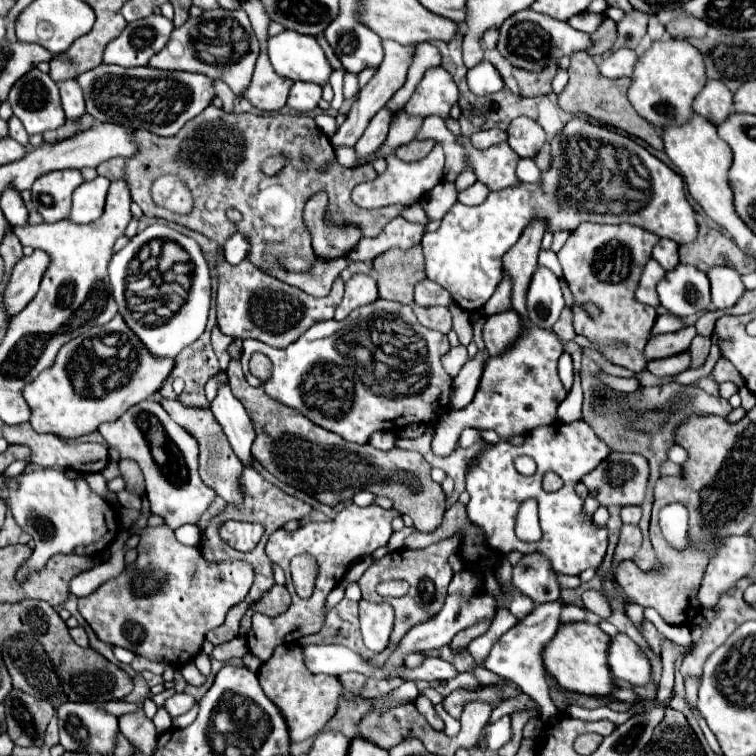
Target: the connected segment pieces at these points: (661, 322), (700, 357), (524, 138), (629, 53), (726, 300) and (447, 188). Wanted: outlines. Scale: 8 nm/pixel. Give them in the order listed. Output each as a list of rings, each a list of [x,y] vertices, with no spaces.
[[[659,316],[655,326],[651,328],[651,336],[663,334],[663,332],[675,332],[675,330],[681,330],[681,328],[683,328],[683,322],[677,316]]]
[[[695,336],[693,338],[691,348],[689,348],[689,352],[691,352],[691,366],[689,368],[691,370],[701,368],[705,364],[705,360],[709,356],[709,346],[711,346],[711,338],[707,338],[707,336]]]
[[[521,116],[521,118],[515,118],[509,128],[507,128],[507,134],[509,134],[509,146],[521,156],[521,158],[533,158],[541,146],[545,144],[545,132],[543,128],[527,118],[527,116]]]
[[[621,48],[621,50],[613,52],[613,54],[599,66],[599,70],[601,70],[603,74],[607,74],[607,72],[633,72],[637,58],[639,58],[639,56],[637,56],[635,50]]]
[[[717,266],[717,268],[711,268],[707,272],[707,276],[709,276],[709,282],[711,282],[713,304],[719,310],[735,306],[741,300],[741,296],[745,294],[745,290],[747,290],[743,280],[741,280],[741,274],[735,272],[733,268]]]
[[[443,180],[421,200],[421,206],[423,206],[429,222],[441,220],[445,216],[445,212],[453,206],[453,202],[457,202],[457,190],[455,190],[455,198],[453,198],[453,190],[455,190],[455,184]]]

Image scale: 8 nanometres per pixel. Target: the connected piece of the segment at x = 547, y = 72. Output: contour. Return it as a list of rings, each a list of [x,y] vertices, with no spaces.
[[[549,64],[543,72],[527,72],[527,70],[517,70],[513,68],[513,78],[519,84],[521,96],[541,96],[541,94],[551,94],[551,82],[557,74],[557,66]]]

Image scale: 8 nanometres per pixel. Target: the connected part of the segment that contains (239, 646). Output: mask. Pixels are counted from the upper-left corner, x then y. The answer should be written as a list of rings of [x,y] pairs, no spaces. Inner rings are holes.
[[[237,636],[235,640],[229,640],[229,642],[221,644],[221,646],[215,646],[213,648],[213,658],[227,662],[231,658],[241,658],[247,650],[249,650],[247,648],[247,640],[241,638],[241,636]]]

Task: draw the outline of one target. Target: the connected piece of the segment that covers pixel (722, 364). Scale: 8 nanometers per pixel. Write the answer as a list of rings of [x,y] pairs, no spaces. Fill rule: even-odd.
[[[719,358],[719,360],[717,360],[717,364],[713,366],[711,376],[713,376],[717,382],[733,380],[733,382],[737,382],[737,386],[739,386],[739,388],[741,388],[741,386],[745,386],[743,376],[741,376],[741,374],[735,370],[735,366],[733,366],[729,360],[725,360],[725,358]]]

